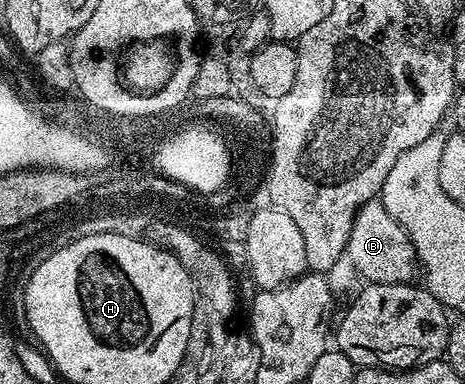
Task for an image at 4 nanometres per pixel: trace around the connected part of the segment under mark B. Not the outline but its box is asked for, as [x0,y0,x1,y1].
[345,198,419,284]

